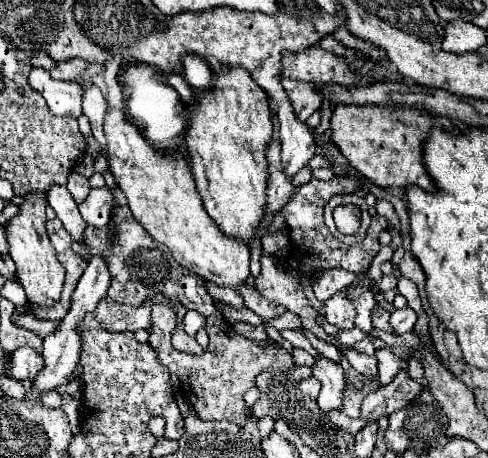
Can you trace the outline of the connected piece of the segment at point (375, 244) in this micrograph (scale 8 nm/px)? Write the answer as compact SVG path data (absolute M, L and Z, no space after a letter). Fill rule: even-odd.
M339 175L339 177L331 179L331 181L311 179L309 183L297 187L293 191L291 199L281 209L281 213L285 217L285 223L289 227L289 251L281 259L281 263L275 263L271 253L261 255L261 267L263 269L261 269L259 279L255 281L255 289L265 299L283 305L287 311L293 311L303 321L303 329L311 331L315 337L319 337L319 339L323 339L327 343L333 343L333 345L337 345L337 339L333 335L325 333L323 327L315 321L319 313L317 313L317 309L313 309L309 305L299 277L313 277L319 271L335 269L335 267L341 267L341 269L351 271L351 273L361 273L363 269L367 269L371 265L371 259L379 251L379 235L381 235L381 231L385 231L389 227L389 221L385 217L373 215L371 217L371 227L367 229L367 237L363 239L363 243L357 243L357 245L351 245L351 247L345 245L345 243L339 243L329 233L327 225L323 223L323 207L327 205L327 201L333 195L339 195L339 193L355 193L355 191L359 191L359 181L355 177L351 177L351 175Z

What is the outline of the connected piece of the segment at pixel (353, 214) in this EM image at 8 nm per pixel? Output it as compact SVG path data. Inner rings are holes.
M339 205L335 209L335 225L341 233L355 233L359 229L359 223L361 223L361 213L359 213L359 207L355 205Z

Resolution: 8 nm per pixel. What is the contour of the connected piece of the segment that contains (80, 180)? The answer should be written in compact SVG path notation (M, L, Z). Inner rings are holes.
M71 173L71 175L69 175L67 189L69 189L69 193L73 195L75 203L83 203L83 201L87 199L89 191L91 191L87 177L83 177L83 175L79 175L79 173Z

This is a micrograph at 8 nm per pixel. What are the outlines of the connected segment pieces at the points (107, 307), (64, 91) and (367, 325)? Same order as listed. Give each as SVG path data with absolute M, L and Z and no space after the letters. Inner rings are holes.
M105 297L93 315L99 321L99 325L109 331L147 329L151 317L151 303L144 302L141 307L131 307L115 303L113 299Z
M37 67L29 75L29 85L39 91L53 115L79 117L83 103L83 85L75 81L55 81L45 69Z
M351 287L349 289L349 297L353 299L355 307L357 307L357 317L355 317L355 325L365 331L371 333L373 331L373 323L371 323L371 315L373 309L377 307L375 295L369 289L361 289L361 287Z

